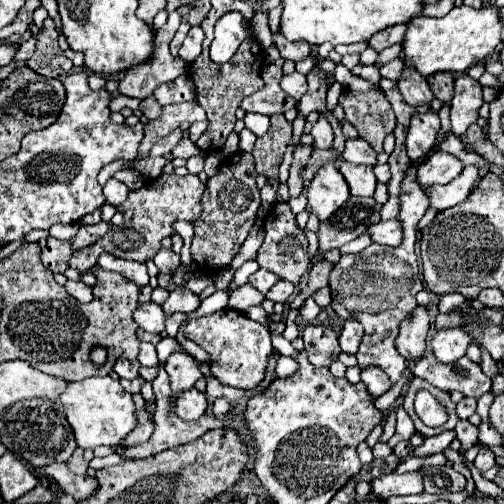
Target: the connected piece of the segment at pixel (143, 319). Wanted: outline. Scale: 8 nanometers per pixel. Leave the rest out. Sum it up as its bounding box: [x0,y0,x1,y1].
[133,302,165,334]

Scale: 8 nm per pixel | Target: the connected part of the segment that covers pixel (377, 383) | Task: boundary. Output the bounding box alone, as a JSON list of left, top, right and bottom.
[361,364,391,398]

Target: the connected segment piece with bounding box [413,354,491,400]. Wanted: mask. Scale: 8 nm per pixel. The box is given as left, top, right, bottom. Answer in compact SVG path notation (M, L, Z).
M427 354L421 360L417 360L413 374L429 380L439 390L459 390L463 396L475 400L481 398L485 392L491 392L491 378L483 374L479 364L471 362L465 356L457 360L457 364L443 364L435 360L433 354Z

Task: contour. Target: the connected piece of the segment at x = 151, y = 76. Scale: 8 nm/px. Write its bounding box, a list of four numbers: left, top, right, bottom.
[119,12,189,98]

